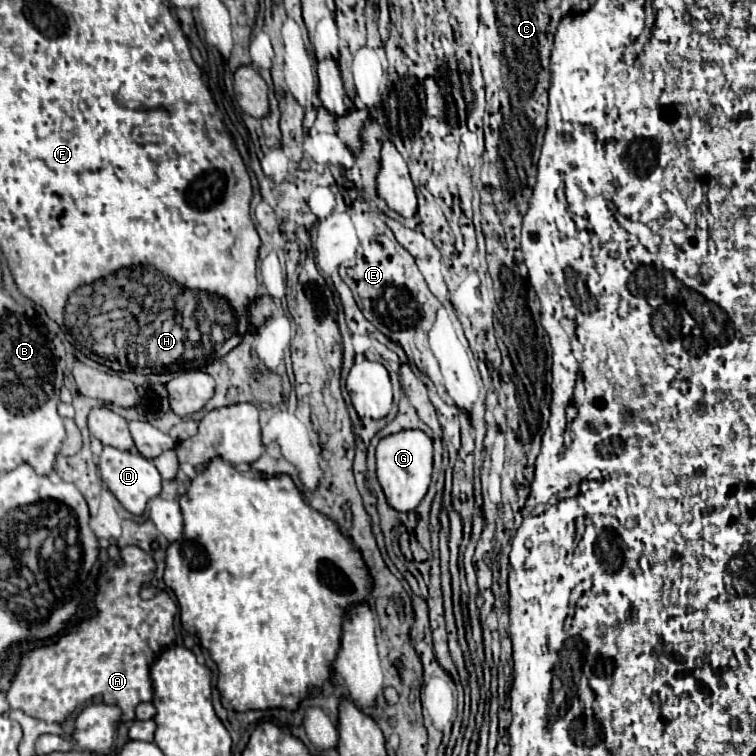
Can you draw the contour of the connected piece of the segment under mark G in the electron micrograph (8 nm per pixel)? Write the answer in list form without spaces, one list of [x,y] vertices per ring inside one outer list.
[[[409,429],[409,431],[401,431],[379,441],[377,477],[385,491],[387,503],[395,511],[413,511],[421,503],[431,483],[431,471],[433,471],[433,443],[423,431]]]

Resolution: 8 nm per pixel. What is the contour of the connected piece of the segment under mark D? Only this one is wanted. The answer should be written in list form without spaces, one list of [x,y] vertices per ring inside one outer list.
[[[103,447],[103,453],[99,455],[99,475],[107,485],[107,489],[117,497],[117,501],[135,517],[143,515],[147,501],[161,493],[161,475],[155,463],[135,451],[119,451],[113,447]]]

